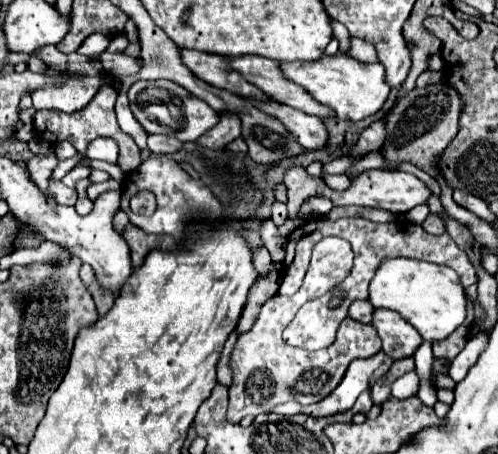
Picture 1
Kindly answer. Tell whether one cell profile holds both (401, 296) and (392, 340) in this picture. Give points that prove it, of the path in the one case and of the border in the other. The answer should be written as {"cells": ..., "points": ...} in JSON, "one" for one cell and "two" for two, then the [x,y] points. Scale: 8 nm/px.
{"cells":"two","points":[[374,308],[385,308],[397,312],[398,316],[401,316],[402,320],[406,321],[406,324],[411,324],[417,329],[421,334],[422,340]]}

